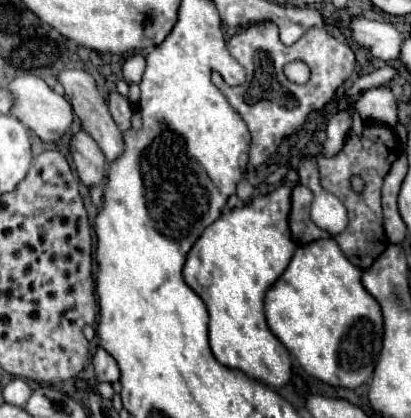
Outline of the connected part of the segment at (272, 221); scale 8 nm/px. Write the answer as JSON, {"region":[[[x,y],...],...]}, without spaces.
{"region":[[[282,185],[274,193],[256,197],[248,205],[222,213],[218,221],[214,221],[202,237],[196,241],[192,251],[188,253],[184,265],[186,283],[204,299],[210,313],[210,349],[218,363],[224,367],[242,371],[246,377],[254,381],[262,381],[272,387],[284,387],[292,377],[292,359],[286,347],[274,337],[274,333],[266,325],[264,317],[264,295],[276,283],[276,279],[288,267],[296,245],[290,239],[288,231],[288,213],[290,213],[290,187]]]}

